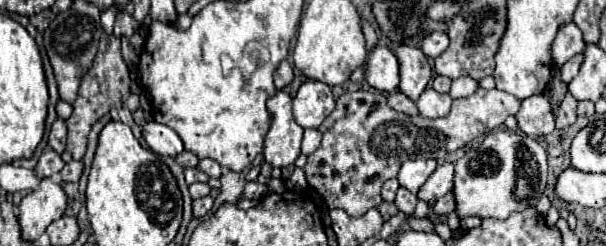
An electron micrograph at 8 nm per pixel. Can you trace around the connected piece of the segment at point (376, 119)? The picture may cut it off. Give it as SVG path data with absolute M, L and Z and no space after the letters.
M478 88L476 94L472 94L470 98L454 100L452 112L448 116L430 120L424 116L406 116L406 114L392 110L382 92L364 92L364 90L346 92L336 100L334 112L330 116L326 116L318 128L322 132L322 144L314 154L308 156L308 162L304 166L306 180L308 180L310 188L314 188L326 200L328 208L342 208L342 210L346 210L348 216L362 216L370 208L376 208L382 204L380 188L386 180L396 178L402 162L414 160L414 158L444 160L446 154L466 146L476 136L482 136L488 130L500 128L508 116L516 114L518 108L520 108L520 100L516 96L496 90L496 88L494 90Z

